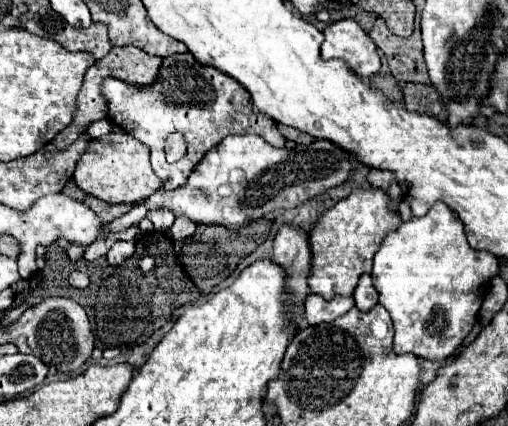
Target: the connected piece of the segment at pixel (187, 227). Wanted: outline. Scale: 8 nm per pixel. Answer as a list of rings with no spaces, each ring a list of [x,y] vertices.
[[[176,218],[174,226],[170,228],[170,236],[174,240],[184,240],[184,238],[192,236],[194,230],[196,230],[196,224],[194,222],[190,222],[188,218]]]

